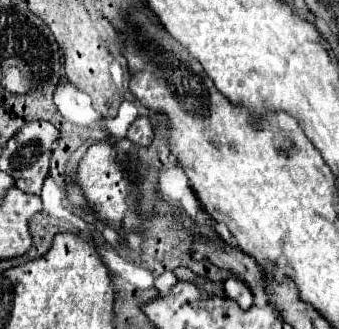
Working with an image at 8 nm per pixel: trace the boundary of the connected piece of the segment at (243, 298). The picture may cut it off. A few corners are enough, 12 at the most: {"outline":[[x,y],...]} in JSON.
{"outline":[[237,277],[225,281],[225,295],[241,309],[253,305],[251,289]]}

